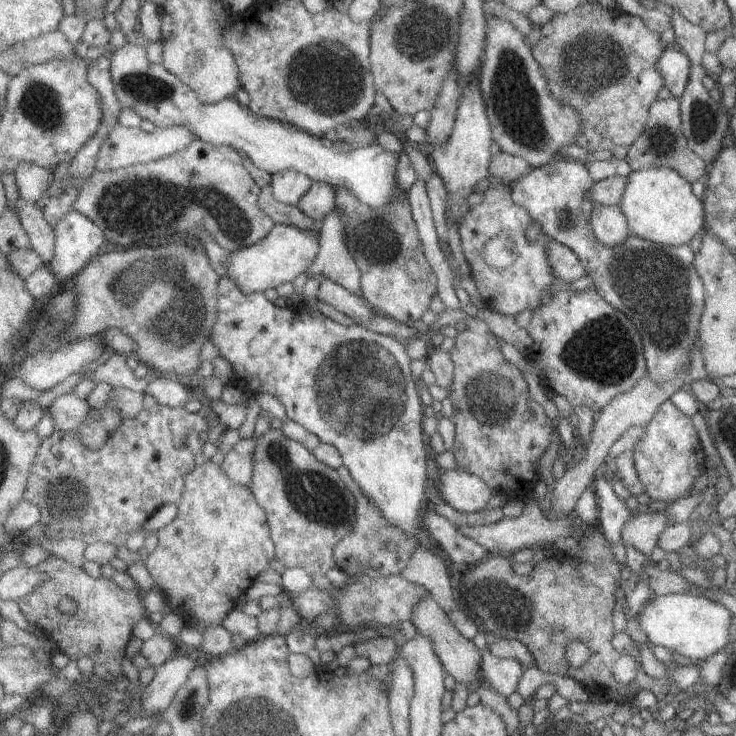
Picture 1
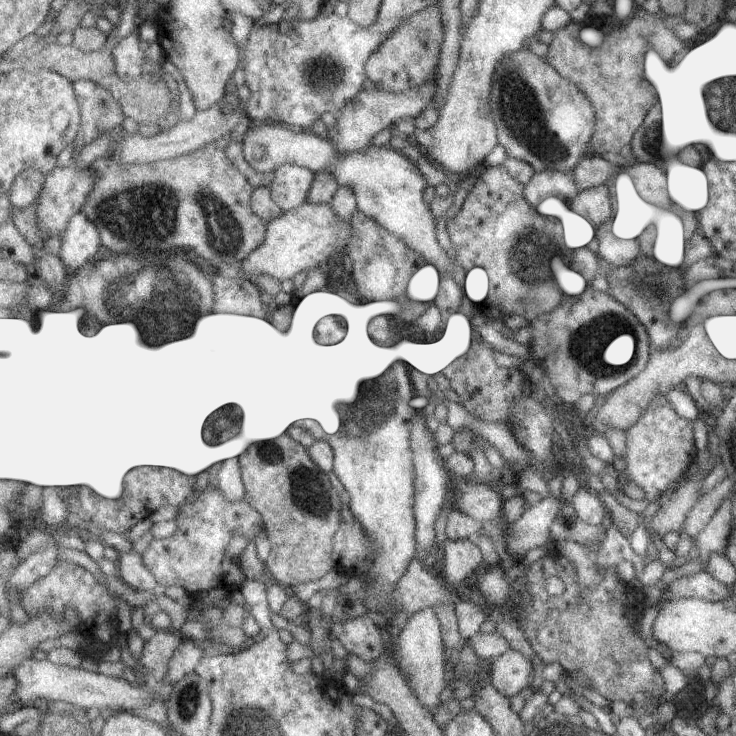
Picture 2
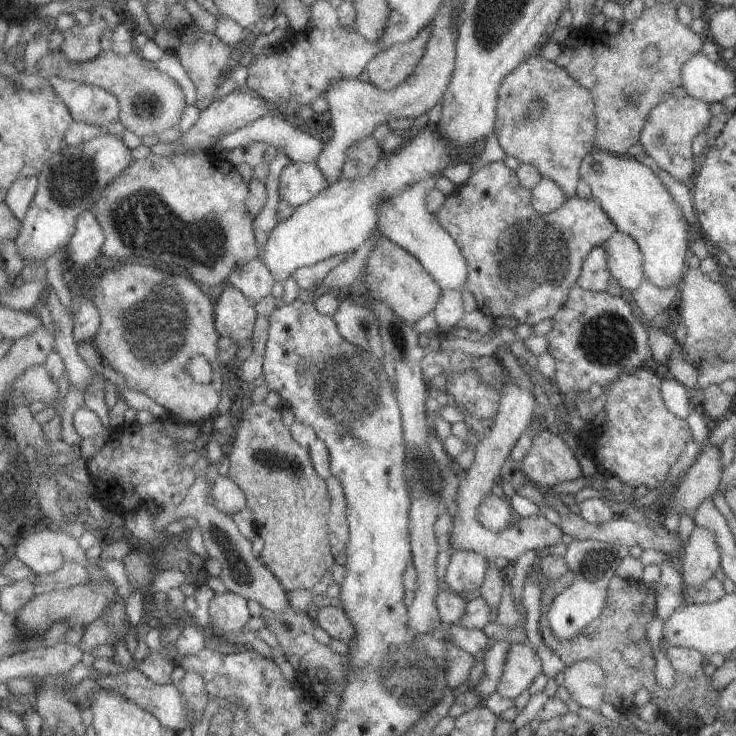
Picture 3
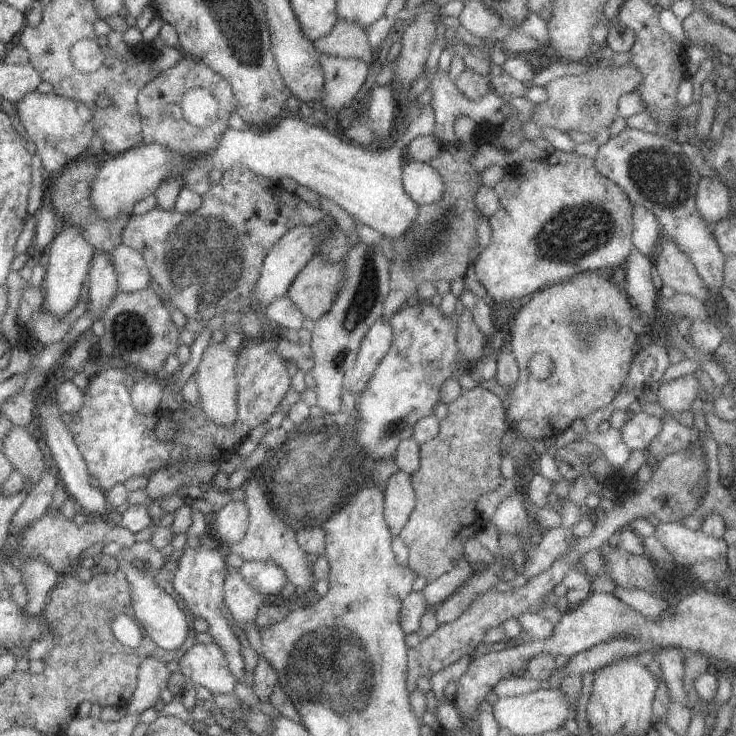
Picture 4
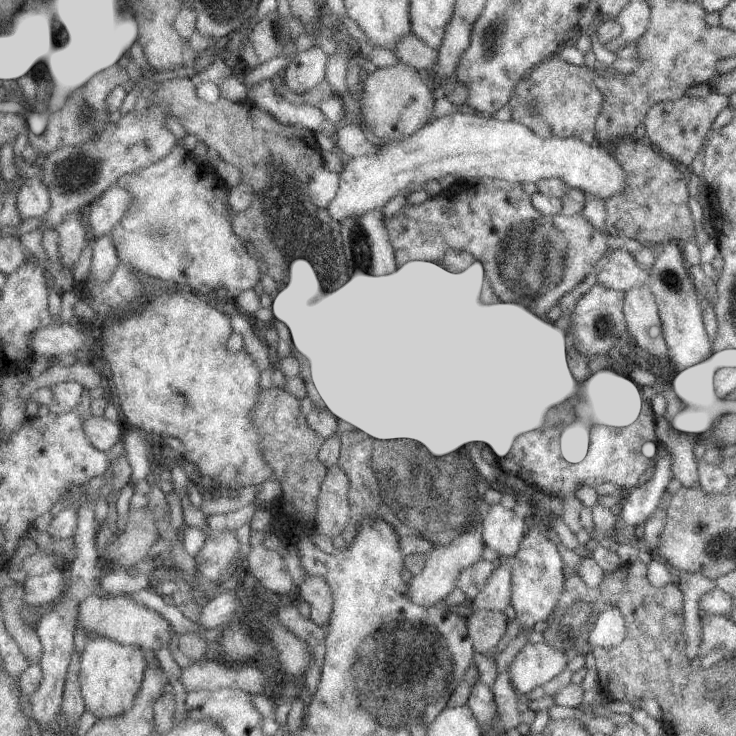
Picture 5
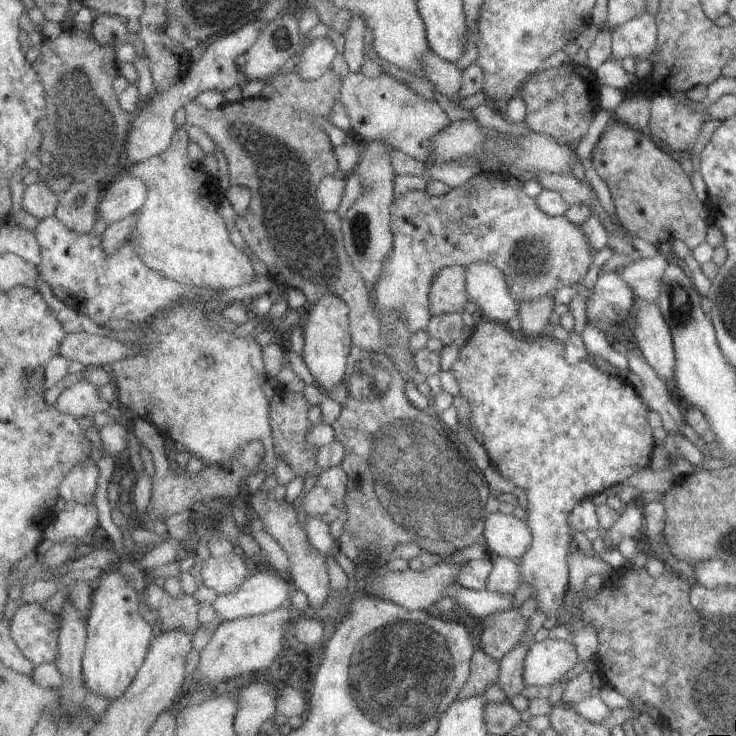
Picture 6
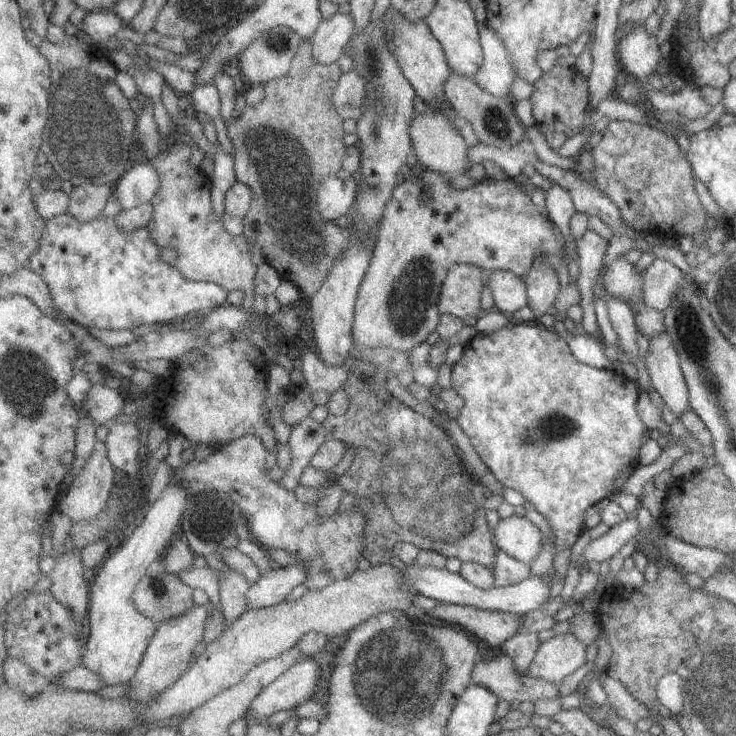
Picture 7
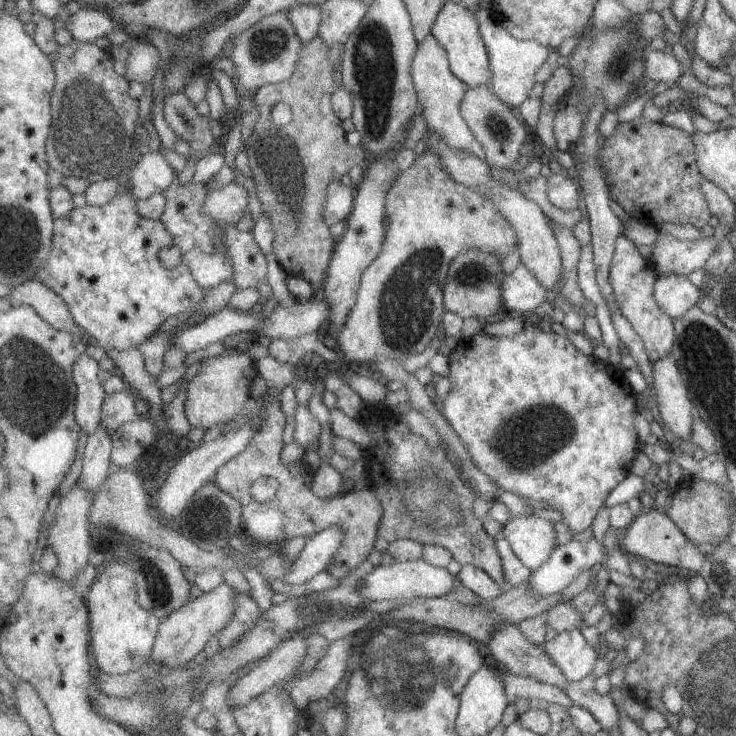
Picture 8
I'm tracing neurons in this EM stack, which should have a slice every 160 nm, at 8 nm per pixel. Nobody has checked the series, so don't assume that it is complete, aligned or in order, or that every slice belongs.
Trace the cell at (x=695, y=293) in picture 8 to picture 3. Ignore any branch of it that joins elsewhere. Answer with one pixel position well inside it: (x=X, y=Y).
(x=596, y=276)

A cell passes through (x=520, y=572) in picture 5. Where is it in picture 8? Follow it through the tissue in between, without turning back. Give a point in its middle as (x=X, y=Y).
(x=544, y=422)

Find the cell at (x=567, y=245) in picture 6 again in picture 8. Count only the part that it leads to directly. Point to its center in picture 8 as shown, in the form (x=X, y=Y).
(x=432, y=219)

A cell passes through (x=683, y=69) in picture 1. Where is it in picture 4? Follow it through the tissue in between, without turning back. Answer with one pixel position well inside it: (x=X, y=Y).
(x=8, y=82)

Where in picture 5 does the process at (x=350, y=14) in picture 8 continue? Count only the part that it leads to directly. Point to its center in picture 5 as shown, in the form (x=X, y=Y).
(x=307, y=70)

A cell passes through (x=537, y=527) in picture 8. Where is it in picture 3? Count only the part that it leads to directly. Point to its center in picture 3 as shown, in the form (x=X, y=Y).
(x=496, y=513)

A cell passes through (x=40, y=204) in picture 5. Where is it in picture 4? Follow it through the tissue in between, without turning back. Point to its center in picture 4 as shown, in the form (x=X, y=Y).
(x=712, y=200)

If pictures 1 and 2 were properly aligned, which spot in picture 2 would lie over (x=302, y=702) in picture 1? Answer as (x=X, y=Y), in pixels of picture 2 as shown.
(x=302, y=702)

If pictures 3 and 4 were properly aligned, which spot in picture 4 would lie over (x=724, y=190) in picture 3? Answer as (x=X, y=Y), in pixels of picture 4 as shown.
(x=11, y=190)

